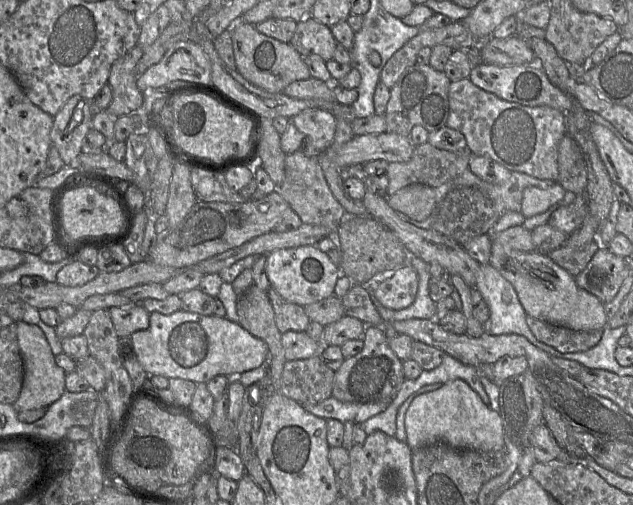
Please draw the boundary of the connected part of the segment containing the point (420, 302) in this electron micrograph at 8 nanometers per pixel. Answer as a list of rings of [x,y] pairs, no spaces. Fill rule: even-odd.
[[[409,255],[409,263],[413,266],[418,274],[418,291],[414,302],[401,310],[391,310],[384,307],[375,297],[374,290],[368,287],[366,290],[370,298],[381,315],[384,323],[402,321],[409,319],[435,319],[436,305],[430,297],[430,280],[429,264],[415,255]]]

